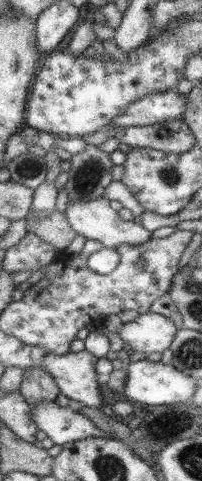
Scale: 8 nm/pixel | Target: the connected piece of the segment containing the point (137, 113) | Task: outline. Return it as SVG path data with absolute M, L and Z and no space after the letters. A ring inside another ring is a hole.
M173 90L146 94L134 104L128 104L128 108L116 116L108 127L140 127L181 119L186 102L186 94Z

